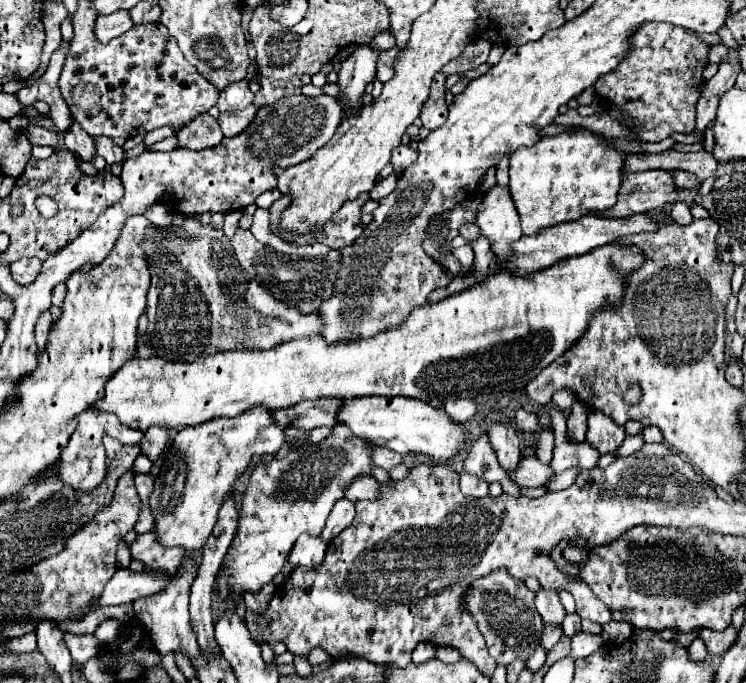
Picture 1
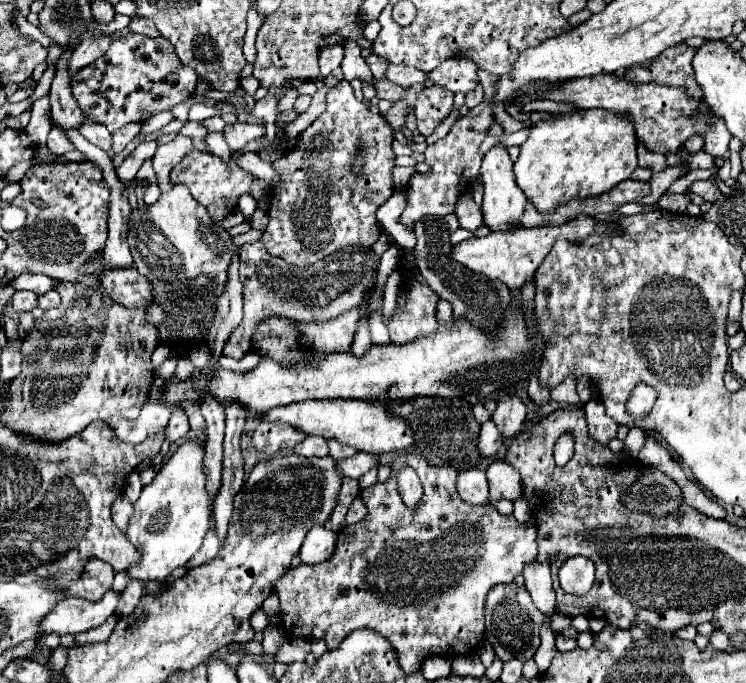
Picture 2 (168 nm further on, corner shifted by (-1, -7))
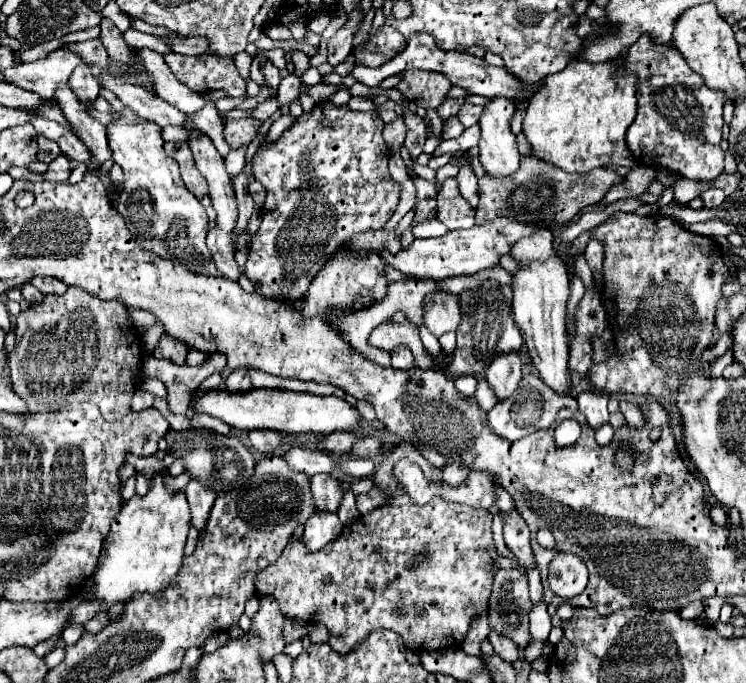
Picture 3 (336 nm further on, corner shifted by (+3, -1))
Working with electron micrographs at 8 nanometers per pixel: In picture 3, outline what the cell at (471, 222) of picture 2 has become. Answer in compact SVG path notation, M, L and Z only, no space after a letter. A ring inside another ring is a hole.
M467 158L461 164L461 172L457 174L457 180L459 180L459 194L469 202L471 208L475 208L479 202L479 190L477 190L477 178L469 168Z

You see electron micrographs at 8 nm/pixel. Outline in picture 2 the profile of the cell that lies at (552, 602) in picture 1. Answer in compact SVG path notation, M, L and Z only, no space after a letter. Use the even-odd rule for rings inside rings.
M531 562L527 568L523 568L525 576L525 588L529 590L535 606L541 612L555 612L555 592L551 586L551 574L549 574L549 564L539 564Z

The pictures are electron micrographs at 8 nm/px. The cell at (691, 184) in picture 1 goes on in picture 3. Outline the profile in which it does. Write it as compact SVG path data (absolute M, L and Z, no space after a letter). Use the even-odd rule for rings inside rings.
M709 188L709 190L705 190L701 194L701 198L703 198L703 202L705 202L707 208L717 208L725 200L725 194L719 188Z

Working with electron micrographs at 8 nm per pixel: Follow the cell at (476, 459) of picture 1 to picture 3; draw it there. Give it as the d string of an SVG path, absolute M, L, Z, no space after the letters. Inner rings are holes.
M527 374L519 382L519 390L511 396L511 400L499 402L493 410L489 410L489 424L491 424L493 434L497 434L501 438L507 438L507 440L519 440L519 438L529 436L529 434L533 434L541 428L551 426L559 408L563 407L578 408L578 403L571 396L557 394L545 382L541 382L537 376Z

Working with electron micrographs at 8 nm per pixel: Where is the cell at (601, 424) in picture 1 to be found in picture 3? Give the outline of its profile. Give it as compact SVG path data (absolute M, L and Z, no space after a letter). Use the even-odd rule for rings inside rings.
M581 392L577 396L579 402L579 410L585 414L587 422L597 430L603 424L609 422L609 412L607 412L607 394L599 394L599 392Z

